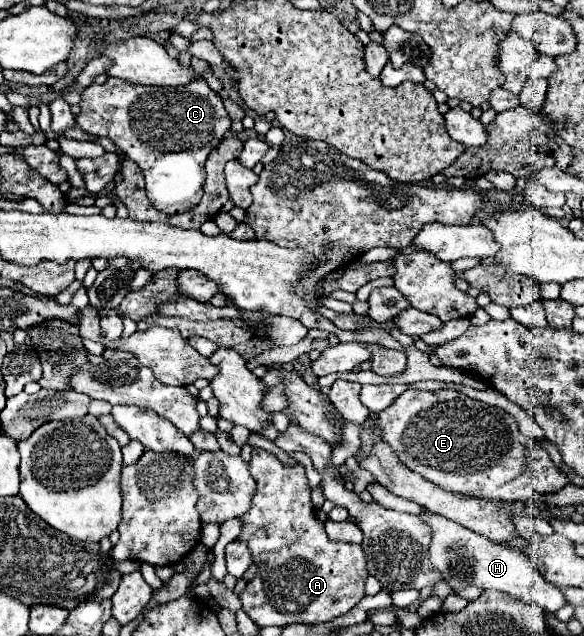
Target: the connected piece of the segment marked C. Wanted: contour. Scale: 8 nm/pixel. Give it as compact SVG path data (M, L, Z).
M109 78L105 84L91 84L83 90L81 96L81 114L77 116L77 126L87 134L109 138L123 154L137 162L143 170L147 182L147 196L155 204L155 208L163 214L181 214L193 210L203 196L205 170L203 164L209 152L223 140L223 136L231 130L231 118L223 108L223 100L217 92L213 92L203 78L187 86L177 88L159 88L159 86L141 86L131 84L121 78Z

